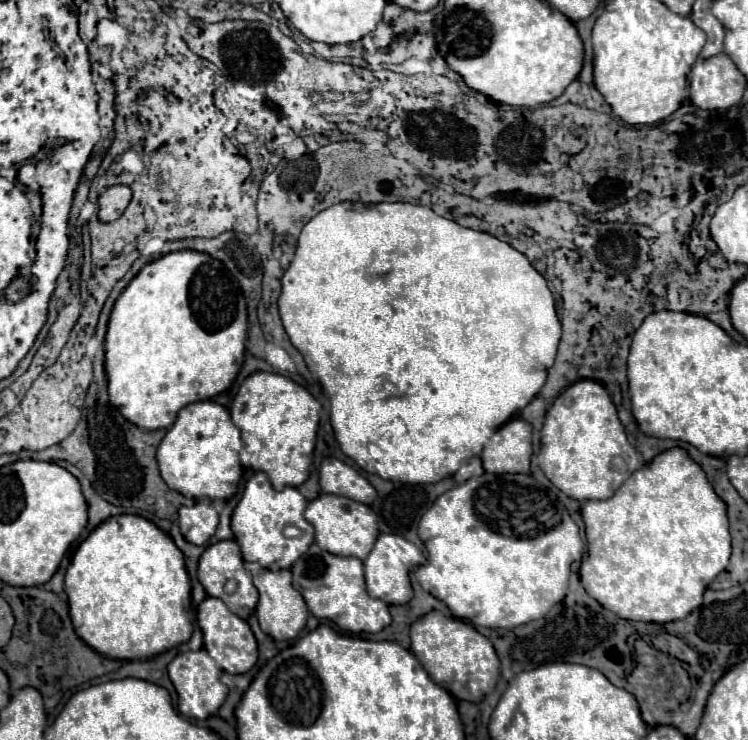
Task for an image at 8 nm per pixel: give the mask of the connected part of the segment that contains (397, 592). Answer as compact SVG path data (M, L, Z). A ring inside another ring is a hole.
M380 534L372 552L364 560L364 574L366 574L366 588L372 598L384 600L386 604L406 604L412 600L412 586L410 586L410 570L414 566L424 564L424 554L406 538L398 534Z

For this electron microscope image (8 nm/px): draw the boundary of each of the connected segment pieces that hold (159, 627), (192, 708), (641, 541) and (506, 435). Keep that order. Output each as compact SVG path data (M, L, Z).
M120 514L114 518L108 518L106 522L102 522L76 550L70 568L66 570L66 586L64 586L66 594L68 594L68 604L70 604L70 618L74 624L76 634L90 646L94 648L98 654L110 656L110 658L118 658L118 660L134 660L134 658L142 658L142 656L156 656L162 654L178 644L184 644L190 640L192 636L192 618L190 618L190 610L192 610L191 585L190 578L185 566L184 556L182 552L176 548L176 544L170 540L170 536L166 532L162 532L156 524L152 524L146 518L140 516L130 516L130 514Z
M204 648L198 652L192 652L192 650L180 652L168 664L168 676L170 676L170 680L178 692L178 710L188 718L204 720L208 716L214 716L228 696L228 686L222 684L222 680L220 680L222 670L216 664L216 660L210 658L210 654Z
M682 448L658 454L648 466L636 470L612 498L584 502L582 518L588 540L588 556L580 566L582 586L606 610L626 620L666 624L686 618L702 604L704 590L730 560L726 504L710 488L702 468Z
M514 418L494 432L488 446L482 452L482 464L486 472L510 474L510 472L530 472L532 458L532 426Z

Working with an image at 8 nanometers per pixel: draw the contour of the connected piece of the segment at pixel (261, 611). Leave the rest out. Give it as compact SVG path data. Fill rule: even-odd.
M244 564L252 578L254 578L254 586L260 592L260 600L256 606L256 616L260 622L260 628L272 636L274 640L292 640L300 634L300 630L306 626L308 620L308 608L306 602L302 598L302 594L292 586L292 574L290 570L280 570L280 572L272 572L268 568L262 568L260 564Z

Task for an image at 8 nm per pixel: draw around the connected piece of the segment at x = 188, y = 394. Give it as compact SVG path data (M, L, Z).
M194 250L164 254L138 272L112 308L104 364L110 402L138 428L168 428L186 404L214 398L232 386L244 362L246 332L248 316L242 290L222 262Z

